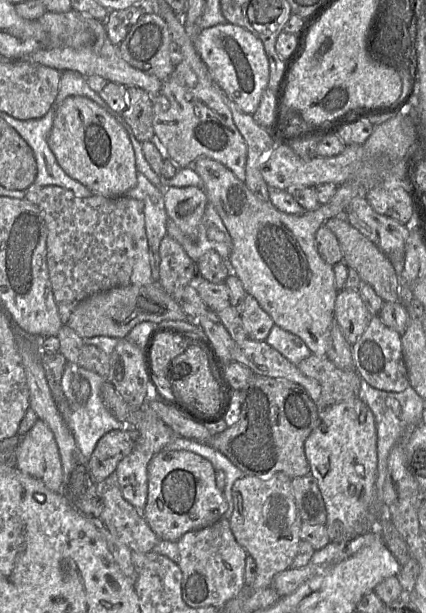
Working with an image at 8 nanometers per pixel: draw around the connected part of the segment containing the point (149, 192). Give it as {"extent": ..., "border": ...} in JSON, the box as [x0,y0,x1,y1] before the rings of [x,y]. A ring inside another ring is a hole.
{"extent":[126,172,168,282],"border":[[[137,172],[137,184],[126,197],[142,201],[144,204],[145,231],[148,239],[151,275],[154,282],[160,276],[159,246],[167,234],[168,216],[164,205],[164,194],[144,175]]]}

